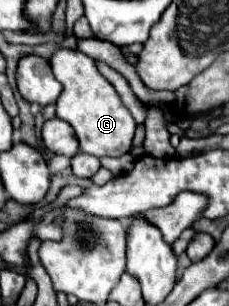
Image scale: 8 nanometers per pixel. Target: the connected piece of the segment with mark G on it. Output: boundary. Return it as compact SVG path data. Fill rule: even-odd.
M56 48L50 58L56 80L62 84L62 94L56 102L56 116L68 122L80 142L80 152L102 156L122 156L130 152L136 122L130 110L120 100L116 88L98 72L94 60L80 50Z

